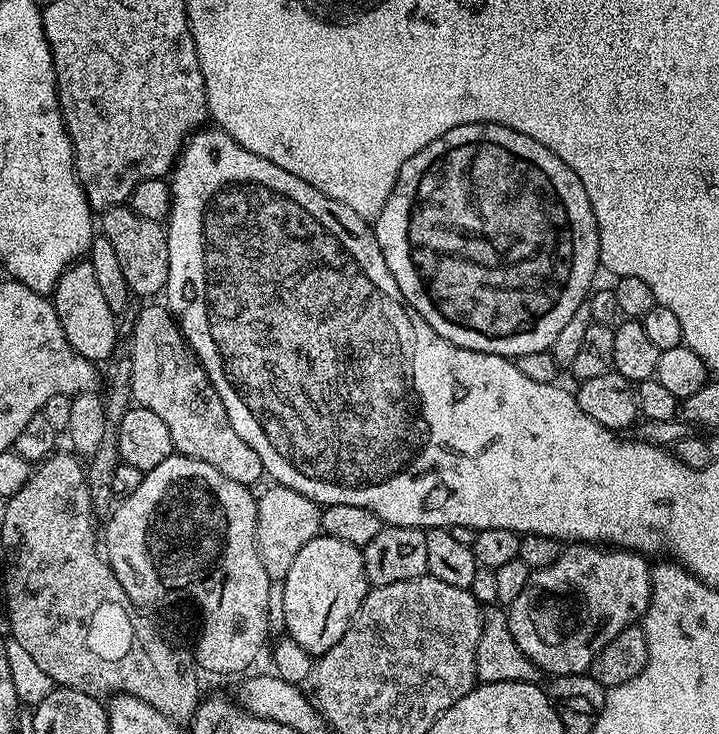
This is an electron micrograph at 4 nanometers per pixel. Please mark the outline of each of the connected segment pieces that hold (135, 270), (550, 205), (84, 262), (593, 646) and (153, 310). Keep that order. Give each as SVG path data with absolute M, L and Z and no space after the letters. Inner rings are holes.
M117 206L107 209L99 217L98 228L103 236L110 238L110 246L114 246L114 251L122 269L122 275L126 278L126 286L133 297L148 296L144 298L156 298L165 291L168 286L168 271L170 270L170 250L168 249L168 234L165 225L159 220L142 218L131 206Z
M463 124L442 134L442 138L430 142L430 146L414 154L414 158L402 166L394 182L394 190L390 190L386 206L382 206L382 214L374 221L374 231L382 258L386 258L386 266L390 274L394 274L394 282L398 282L398 290L408 307L414 309L439 336L452 344L466 350L509 358L549 351L562 326L570 322L574 310L578 310L578 306L589 299L596 268L601 267L598 226L590 198L586 198L586 186L582 186L578 174L574 174L574 170L570 170L570 166L566 166L558 154L546 150L542 142L534 142L534 138L526 138L526 134L501 124Z
M87 258L69 264L66 271L58 278L56 290L51 293L50 299L56 307L58 322L62 322L66 342L70 342L73 350L82 354L82 358L93 362L109 361L118 343L116 337L118 316L106 303L106 297L103 296L97 280L94 279L94 266L90 266Z
M572 542L553 564L537 568L529 575L526 590L522 590L507 609L510 634L514 634L518 650L522 650L541 673L549 672L552 678L582 676L610 641L643 617L651 597L652 568L641 553L629 552L627 548Z
M160 302L145 303L148 305L132 324L133 401L141 408L154 410L166 422L173 449L179 455L206 462L218 474L234 478L234 482L256 486L266 476L262 458L238 438L238 430L230 426L230 414L226 414L226 406L222 406L222 398L214 390L208 371L188 347L172 313L163 303L156 303Z

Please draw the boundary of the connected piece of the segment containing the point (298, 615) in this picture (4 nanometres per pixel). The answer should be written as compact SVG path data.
M327 534L315 536L310 542L306 542L306 546L302 546L302 550L298 550L298 558L294 558L294 566L290 566L282 587L284 593L278 599L278 604L284 613L287 635L298 642L302 650L319 658L338 642L338 638L342 638L342 634L346 634L366 598L370 585L364 569L363 551L350 546L350 542L342 542Z

